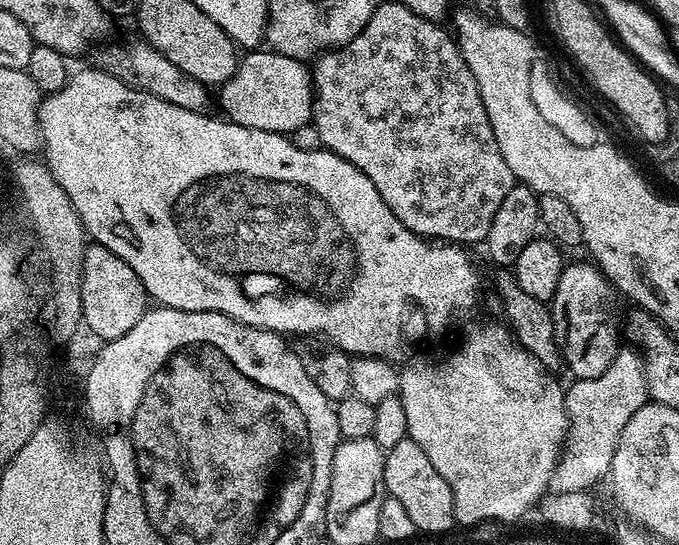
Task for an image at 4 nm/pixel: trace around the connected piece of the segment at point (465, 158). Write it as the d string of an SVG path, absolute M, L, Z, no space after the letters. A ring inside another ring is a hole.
M382 2L374 10L370 22L366 22L364 31L351 40L349 44L331 50L325 50L315 57L310 68L312 78L312 118L311 127L316 127L316 136L327 151L341 156L346 162L353 164L370 182L374 182L374 190L382 194L382 202L394 210L394 218L402 222L414 234L431 238L436 242L451 242L457 246L469 246L487 241L490 234L490 222L494 222L494 214L498 214L498 206L506 194L510 194L514 177L510 166L506 166L506 158L502 158L502 150L498 150L498 142L494 138L494 130L490 130L490 118L486 118L486 106L482 106L482 94L478 94L478 82L474 82L474 74L470 74L470 66L462 58L460 48L455 42L453 33L440 29L441 25L434 20L422 18L406 6L398 2Z

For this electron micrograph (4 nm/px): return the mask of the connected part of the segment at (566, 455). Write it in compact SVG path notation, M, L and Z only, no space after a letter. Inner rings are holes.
M632 346L621 347L614 362L610 362L608 369L598 374L598 378L573 379L571 383L564 394L568 439L548 483L553 493L588 492L603 476L605 479L612 471L614 450L622 430L626 430L626 422L630 422L630 418L634 418L640 407L650 400L644 358Z

